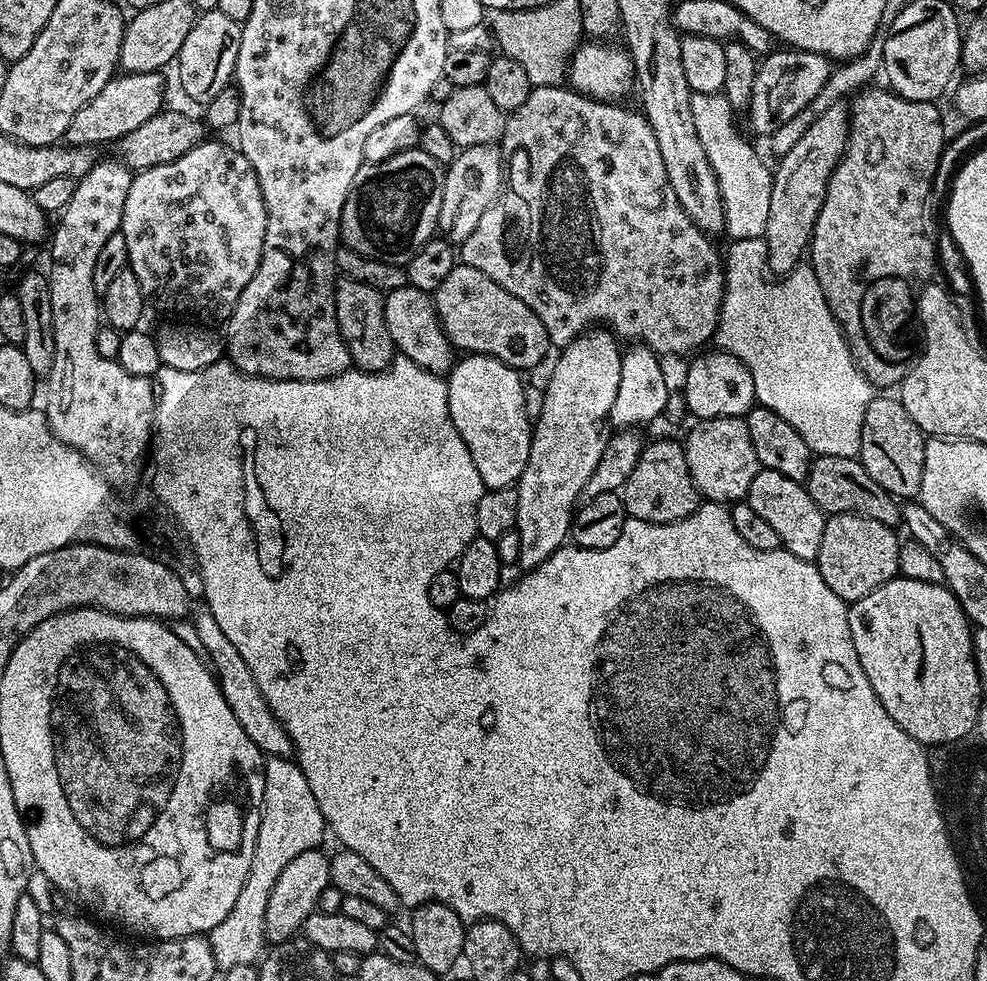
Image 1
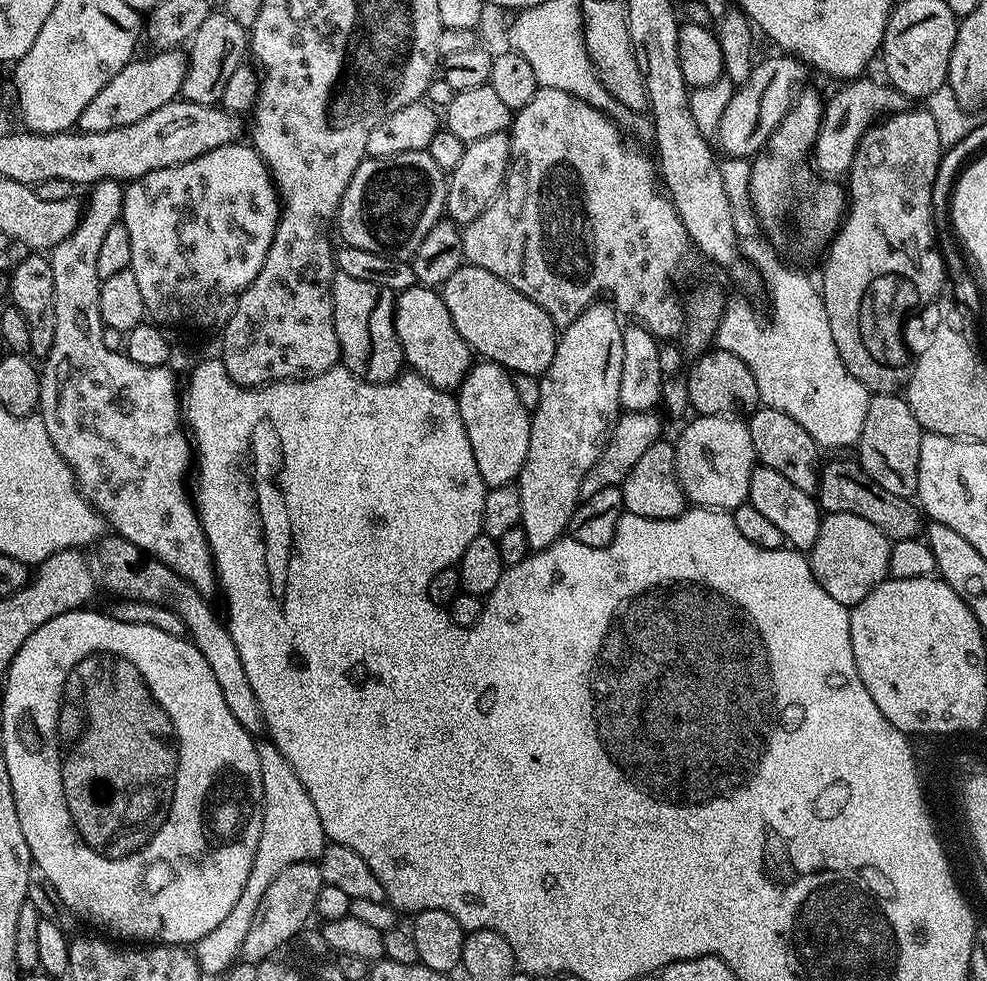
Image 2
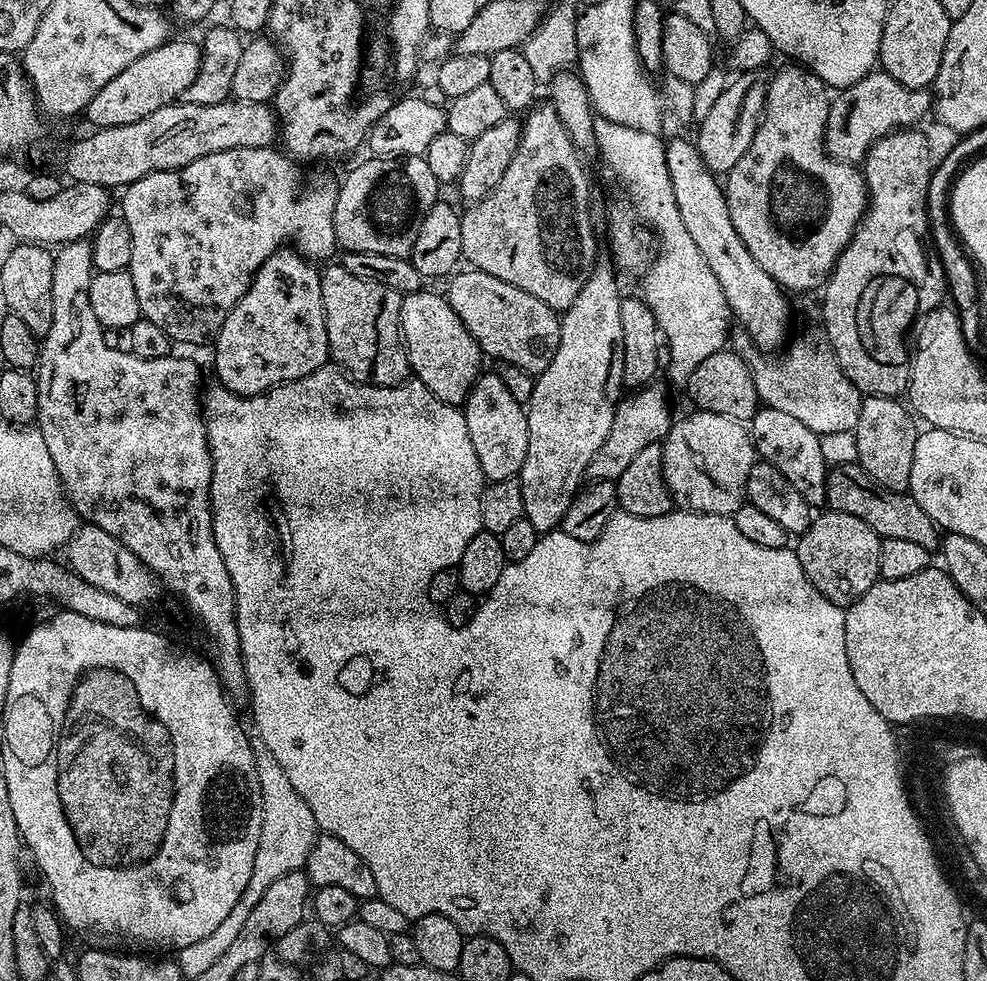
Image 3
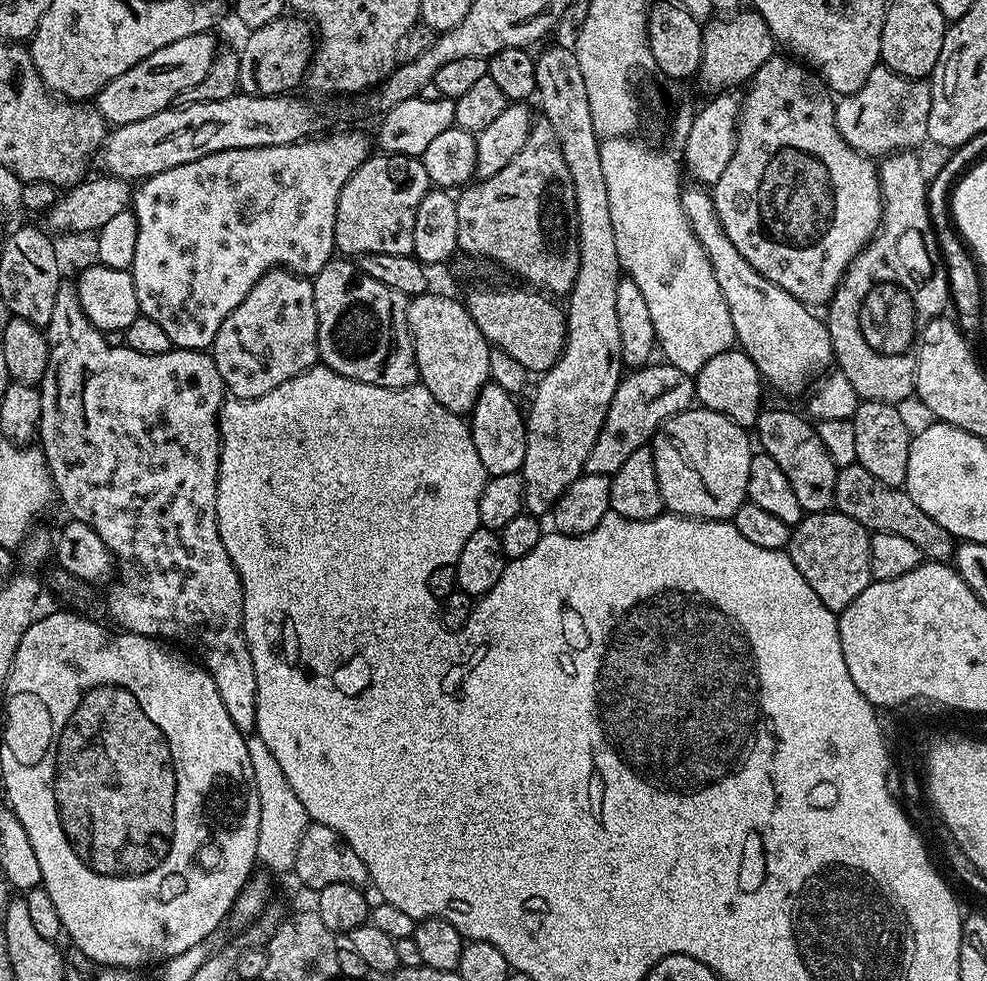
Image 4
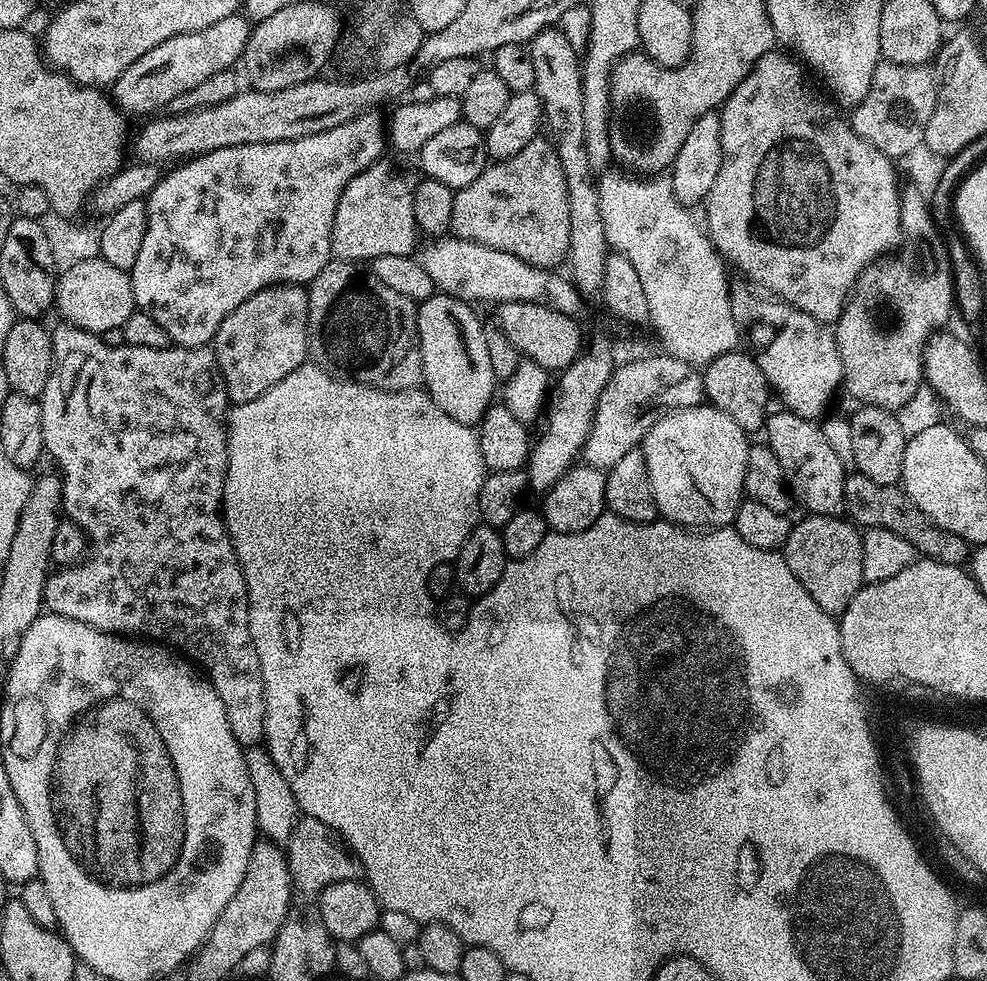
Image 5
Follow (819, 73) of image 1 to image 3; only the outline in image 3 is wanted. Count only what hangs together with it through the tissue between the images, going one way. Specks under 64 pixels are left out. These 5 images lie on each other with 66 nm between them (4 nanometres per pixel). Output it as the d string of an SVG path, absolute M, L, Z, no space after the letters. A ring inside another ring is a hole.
M748 70L736 81L728 82L725 90L716 99L714 106L707 112L706 118L698 121L694 143L700 151L702 162L711 172L726 174L750 150L750 142L760 125L760 117L764 115L764 100L768 97L769 73L764 70Z

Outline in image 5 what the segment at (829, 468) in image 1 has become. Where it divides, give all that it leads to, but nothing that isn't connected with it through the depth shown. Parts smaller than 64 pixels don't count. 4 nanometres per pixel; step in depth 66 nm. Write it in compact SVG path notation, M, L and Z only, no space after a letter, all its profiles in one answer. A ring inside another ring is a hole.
M853 471L844 477L844 511L847 519L861 529L881 528L891 530L901 538L906 538L910 546L925 560L942 562L955 568L967 565L970 560L970 545L958 534L950 534L950 530L942 530L905 494L903 487L891 484L876 484L862 473Z

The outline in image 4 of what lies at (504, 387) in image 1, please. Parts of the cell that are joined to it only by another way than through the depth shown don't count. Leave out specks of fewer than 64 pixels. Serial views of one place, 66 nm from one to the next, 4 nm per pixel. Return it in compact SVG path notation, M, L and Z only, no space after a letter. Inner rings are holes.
M489 382L484 385L472 407L470 427L474 450L478 450L478 458L482 461L484 471L489 477L514 474L523 469L528 425L525 413L516 405L516 400L517 397L513 393Z

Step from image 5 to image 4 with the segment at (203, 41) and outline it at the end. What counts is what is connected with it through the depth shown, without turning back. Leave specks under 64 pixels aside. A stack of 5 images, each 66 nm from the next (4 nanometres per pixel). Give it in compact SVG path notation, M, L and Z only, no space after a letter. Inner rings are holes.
M211 31L190 34L190 38L181 38L178 42L170 42L170 46L162 46L162 50L154 50L150 58L138 62L138 66L130 66L126 74L118 74L118 78L109 82L94 97L94 107L112 126L142 122L142 118L150 118L150 114L173 107L182 93L198 86L198 82L210 74L210 66L218 51L212 35Z

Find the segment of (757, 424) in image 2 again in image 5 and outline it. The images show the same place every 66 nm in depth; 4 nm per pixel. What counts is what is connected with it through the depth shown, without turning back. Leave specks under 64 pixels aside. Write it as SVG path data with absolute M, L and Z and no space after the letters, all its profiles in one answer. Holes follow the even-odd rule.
M787 410L773 411L764 421L763 439L768 447L778 454L778 462L782 466L782 474L788 483L788 491L797 505L805 509L805 513L814 516L845 515L844 511L844 460L836 453L834 445L815 420L807 420Z

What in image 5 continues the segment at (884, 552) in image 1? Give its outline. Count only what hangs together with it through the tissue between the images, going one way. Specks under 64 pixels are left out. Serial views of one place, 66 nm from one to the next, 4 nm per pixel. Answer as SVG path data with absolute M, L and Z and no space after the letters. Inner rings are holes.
M808 514L803 518L805 520L797 519L793 523L790 534L786 538L782 549L784 561L786 566L790 566L790 570L794 570L794 578L798 578L798 582L802 582L802 586L806 586L810 598L814 598L814 602L818 602L818 606L822 606L822 610L826 610L832 617L839 617L840 613L846 610L846 606L850 606L854 594L858 594L858 590L865 583L862 574L862 542L864 538L861 529L851 520L839 516Z

